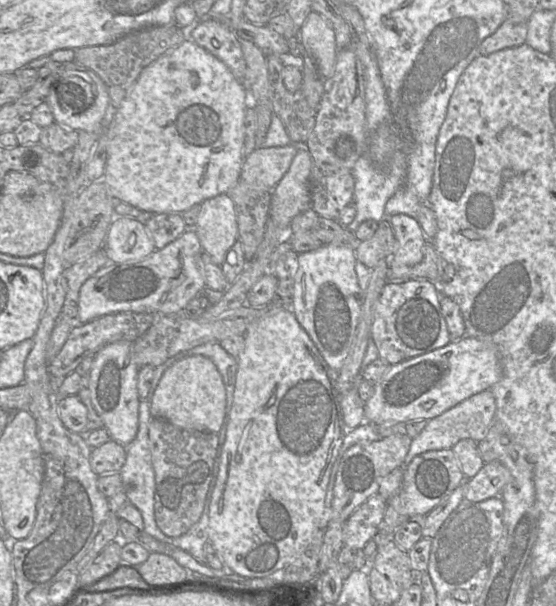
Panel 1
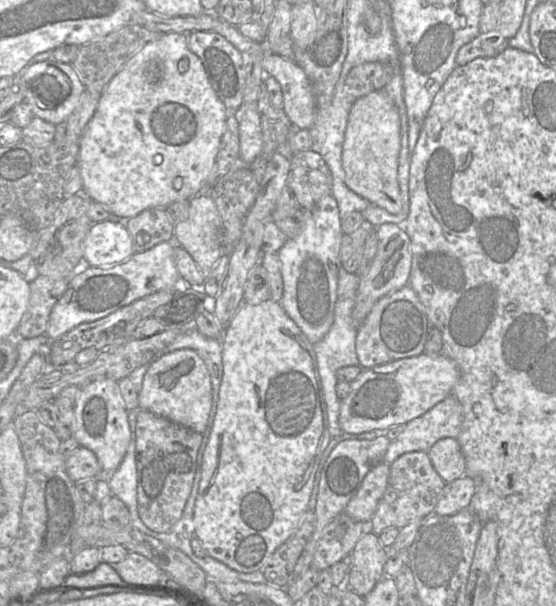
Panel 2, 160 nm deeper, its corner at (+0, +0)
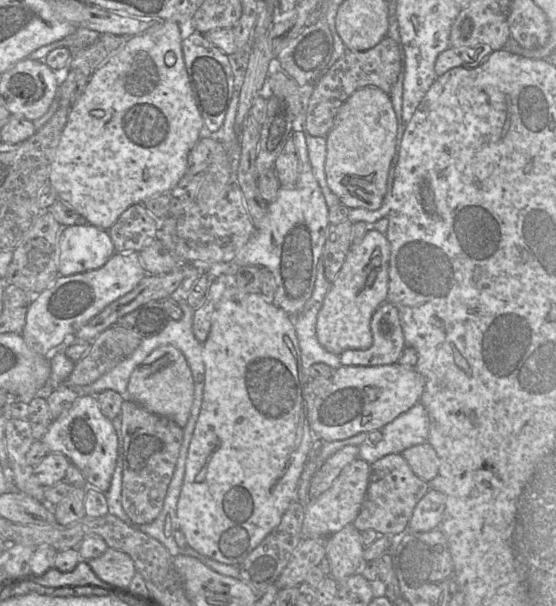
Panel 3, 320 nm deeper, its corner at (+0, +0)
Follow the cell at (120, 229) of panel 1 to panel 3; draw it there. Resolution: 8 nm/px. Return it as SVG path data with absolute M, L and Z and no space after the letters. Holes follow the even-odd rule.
M88 223L63 228L59 247L60 276L98 269L116 252L108 231Z

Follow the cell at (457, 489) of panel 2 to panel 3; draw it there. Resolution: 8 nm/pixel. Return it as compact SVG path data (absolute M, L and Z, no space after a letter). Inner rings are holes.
M430 489L417 503L410 518L407 532L428 532L436 529L442 522L446 507L446 496Z

